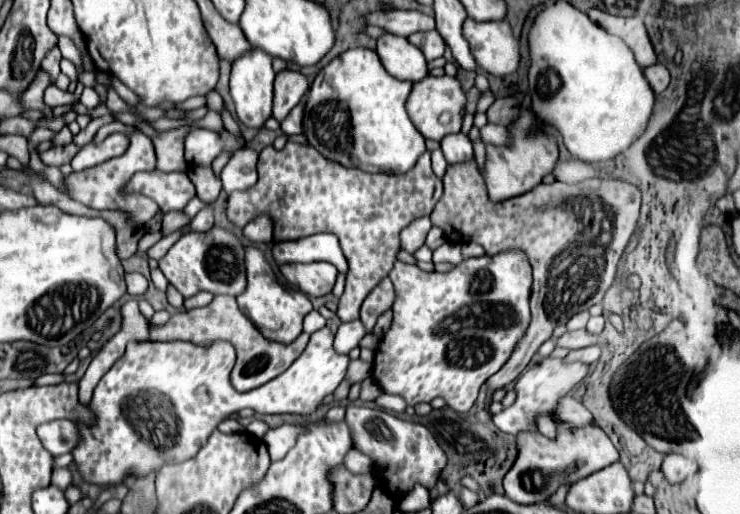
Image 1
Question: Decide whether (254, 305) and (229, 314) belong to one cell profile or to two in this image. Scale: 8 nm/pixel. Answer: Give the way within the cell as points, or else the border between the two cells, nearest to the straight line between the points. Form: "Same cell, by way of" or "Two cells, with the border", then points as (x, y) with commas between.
Two cells, with the border (236, 297), (237, 304), (243, 311), (243, 314), (250, 318), (259, 329), (259, 332), (269, 340), (288, 344), (296, 340), (302, 332)

